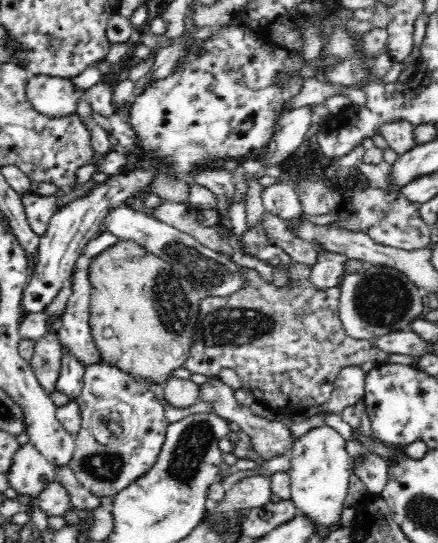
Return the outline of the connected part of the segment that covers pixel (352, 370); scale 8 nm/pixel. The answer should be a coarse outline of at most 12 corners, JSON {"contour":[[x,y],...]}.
{"contour":[[361,366],[344,367],[336,376],[324,409],[340,414],[365,394]]}

